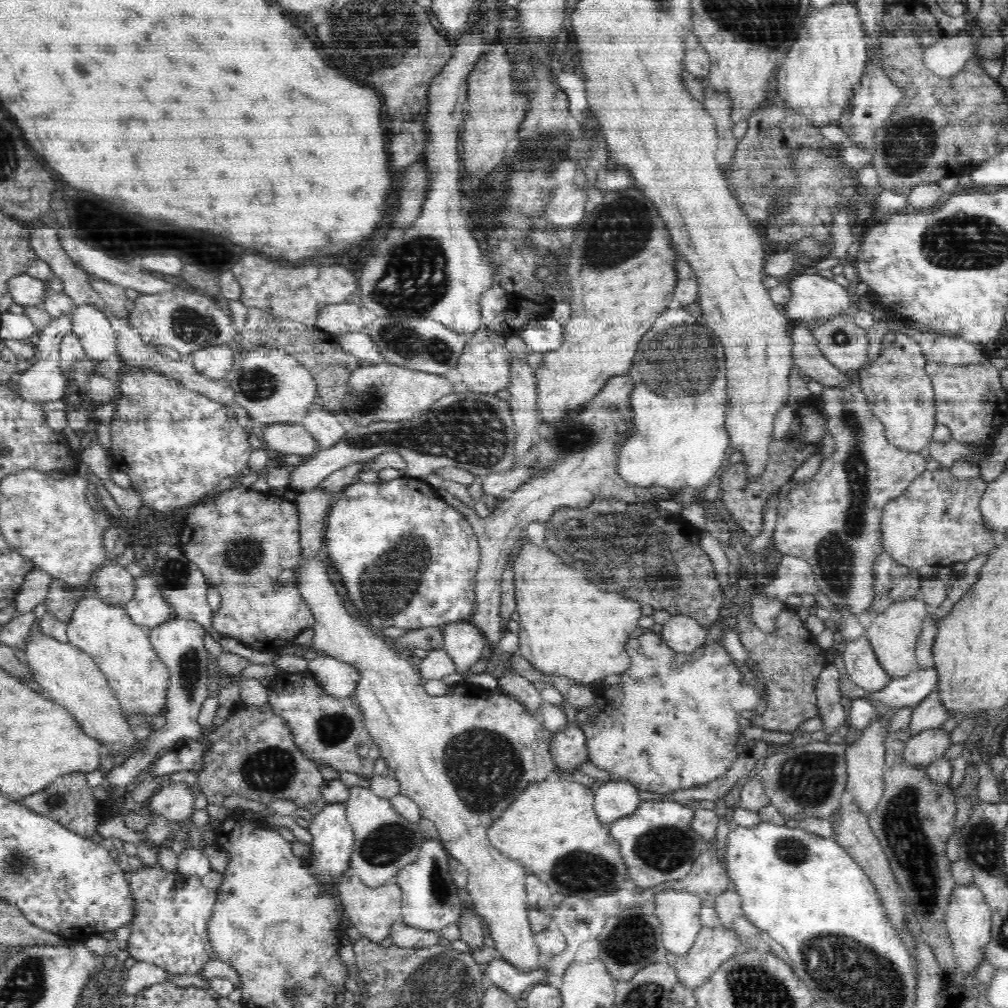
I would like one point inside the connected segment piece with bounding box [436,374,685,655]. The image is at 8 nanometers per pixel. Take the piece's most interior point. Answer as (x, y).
(578, 455)

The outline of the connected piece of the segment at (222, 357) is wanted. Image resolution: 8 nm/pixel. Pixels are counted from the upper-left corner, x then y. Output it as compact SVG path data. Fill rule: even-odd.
M227 343L190 353L187 359L198 372L204 373L208 378L220 380L228 376L234 360L240 359L240 356Z

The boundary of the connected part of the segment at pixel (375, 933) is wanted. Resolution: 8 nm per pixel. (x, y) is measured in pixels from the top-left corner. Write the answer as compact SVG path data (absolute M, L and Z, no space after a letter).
M349 872L342 874L340 880L336 883L335 894L338 894L343 904L343 911L349 917L353 927L358 930L361 936L365 936L370 941L379 943L389 936L390 925L394 920L398 920L401 915L401 888L390 881L370 888L364 884L358 877Z

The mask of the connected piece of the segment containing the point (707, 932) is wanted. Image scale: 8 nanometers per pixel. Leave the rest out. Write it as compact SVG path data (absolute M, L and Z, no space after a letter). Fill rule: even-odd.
M703 926L691 952L678 956L673 967L676 970L676 977L690 994L712 977L724 962L734 957L736 953L743 952L745 948L744 942L740 942L733 930L727 930L723 926L718 928Z

